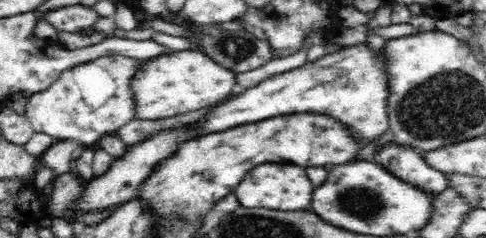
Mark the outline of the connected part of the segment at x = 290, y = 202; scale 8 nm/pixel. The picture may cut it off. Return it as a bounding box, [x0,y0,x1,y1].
[235,164,313,210]

